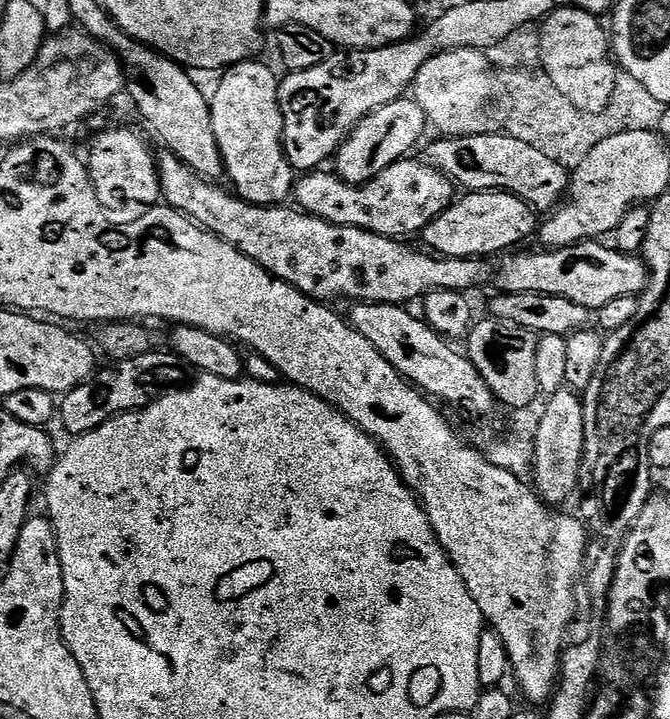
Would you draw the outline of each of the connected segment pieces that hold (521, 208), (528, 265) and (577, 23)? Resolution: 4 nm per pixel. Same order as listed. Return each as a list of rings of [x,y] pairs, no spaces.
[[[489,190],[487,192],[465,191],[463,195],[464,197],[462,197],[461,200],[460,197],[453,199],[445,212],[438,214],[438,218],[434,218],[424,227],[422,233],[422,239],[424,239],[424,241],[422,241],[423,247],[431,250],[435,255],[492,258],[495,252],[500,252],[499,254],[507,253],[509,250],[520,246],[515,246],[515,244],[522,243],[527,236],[535,237],[537,235],[537,213],[531,204],[527,204],[525,200],[521,200],[520,197],[512,192],[501,192],[499,190]]]
[[[585,240],[579,244],[570,244],[565,248],[549,248],[547,250],[539,250],[540,252],[520,252],[517,251],[512,257],[512,254],[505,255],[503,257],[504,265],[500,268],[500,288],[506,292],[541,292],[542,294],[554,294],[555,296],[561,296],[562,298],[570,298],[570,302],[578,302],[583,308],[589,310],[598,310],[606,302],[610,302],[614,298],[620,298],[622,296],[634,296],[639,297],[640,293],[644,291],[648,286],[648,265],[644,263],[643,259],[639,255],[628,255],[624,252],[617,250],[615,247],[609,246],[607,248],[604,242],[597,242],[596,240]]]
[[[559,8],[557,12],[551,12],[538,28],[540,63],[554,86],[582,111],[603,111],[614,94],[618,68],[610,59],[609,33],[606,28],[604,33],[600,24],[603,23],[597,17],[581,8]]]

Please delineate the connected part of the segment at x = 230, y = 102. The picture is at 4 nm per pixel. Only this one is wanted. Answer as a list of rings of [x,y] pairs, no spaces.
[[[245,62],[233,64],[220,78],[220,85],[217,86],[216,93],[211,93],[210,103],[214,138],[218,142],[226,180],[229,180],[227,183],[234,189],[235,195],[246,201],[247,204],[283,205],[287,201],[284,199],[287,196],[289,199],[294,192],[294,169],[284,153],[284,123],[278,99],[278,76],[275,76],[264,64]]]

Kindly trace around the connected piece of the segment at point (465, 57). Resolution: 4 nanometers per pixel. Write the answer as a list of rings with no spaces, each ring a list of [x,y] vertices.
[[[456,48],[454,51],[436,53],[425,62],[414,81],[417,103],[424,112],[425,121],[439,131],[441,137],[470,137],[474,134],[492,133],[499,129],[494,116],[494,102],[498,94],[499,73],[492,67],[491,59],[483,49]]]

